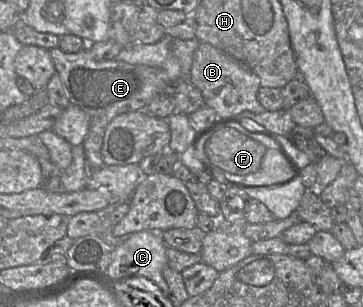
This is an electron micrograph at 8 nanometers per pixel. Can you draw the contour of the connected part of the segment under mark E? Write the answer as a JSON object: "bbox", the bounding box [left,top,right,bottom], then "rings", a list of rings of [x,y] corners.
{"bbox":[48,47,174,173],"rings":[[[59,47],[48,51],[70,104],[81,108],[89,117],[89,131],[82,143],[89,173],[105,165],[101,148],[106,127],[112,119],[126,112],[146,110],[151,100],[162,93],[170,80],[174,80],[164,70],[156,67],[130,64],[117,59],[95,60],[88,48],[77,53],[66,53]]]}

